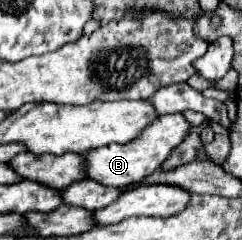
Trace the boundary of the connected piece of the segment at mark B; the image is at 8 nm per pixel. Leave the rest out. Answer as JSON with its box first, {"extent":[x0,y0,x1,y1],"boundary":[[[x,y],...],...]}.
{"extent":[86,114,192,188],"boundary":[[[166,114],[166,116],[160,116],[156,122],[152,122],[152,126],[148,126],[148,130],[144,130],[140,138],[128,144],[108,144],[108,146],[102,146],[100,150],[90,150],[86,154],[88,178],[116,188],[138,186],[162,166],[162,162],[170,156],[170,152],[188,136],[190,128],[192,126],[182,114]]]}

